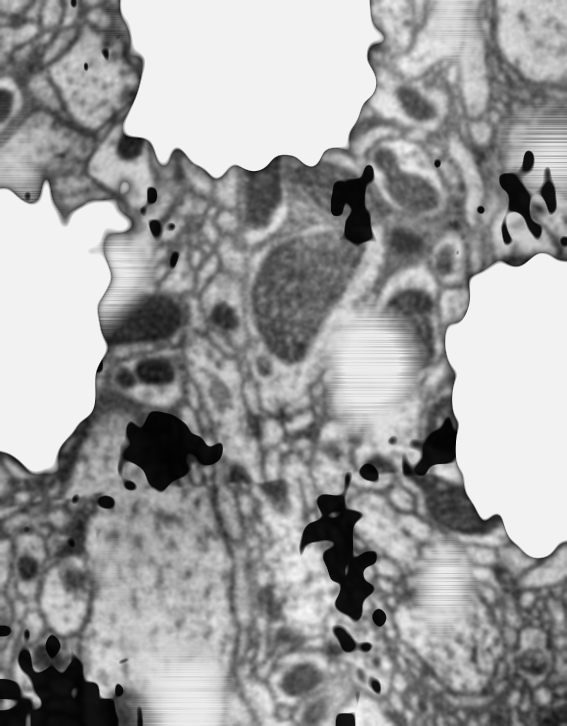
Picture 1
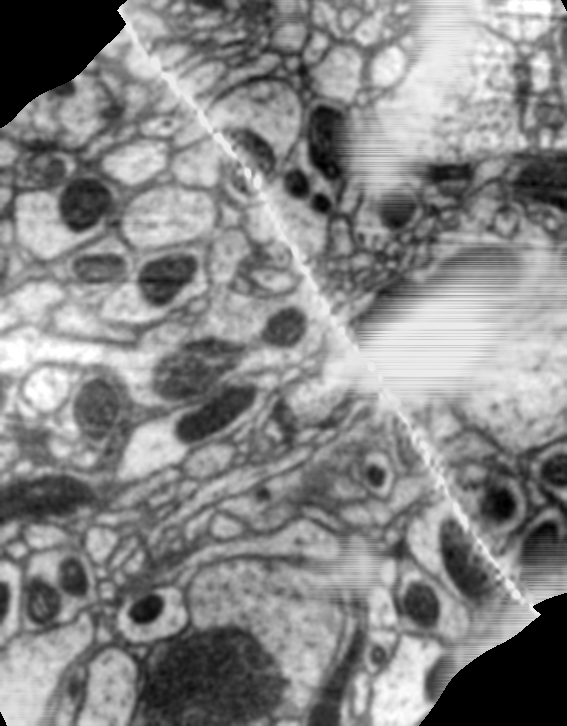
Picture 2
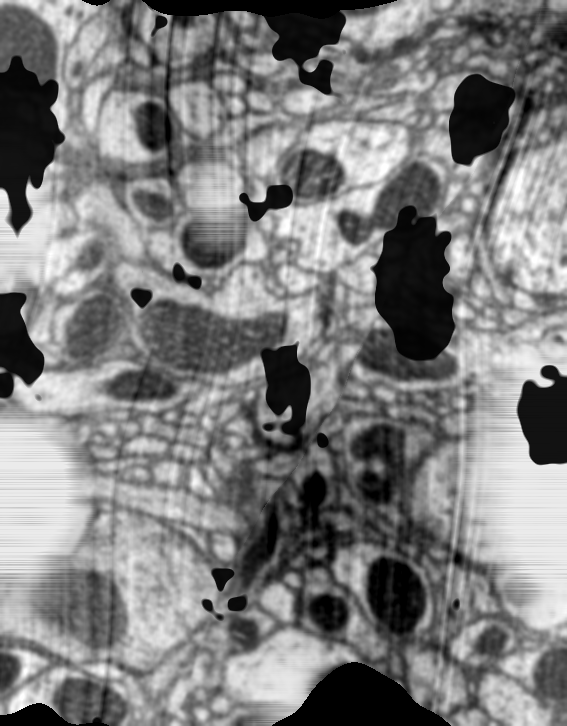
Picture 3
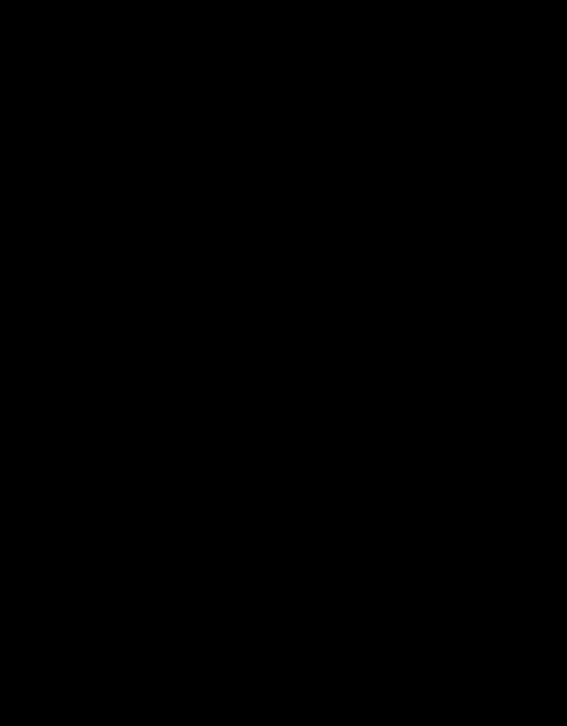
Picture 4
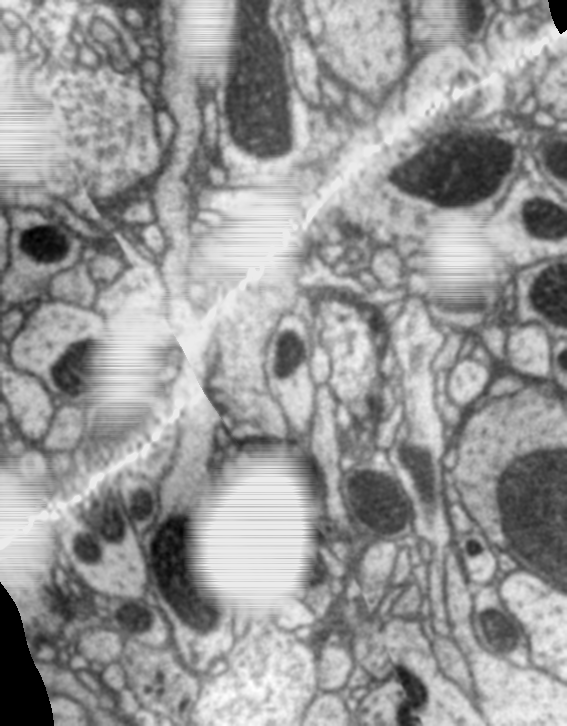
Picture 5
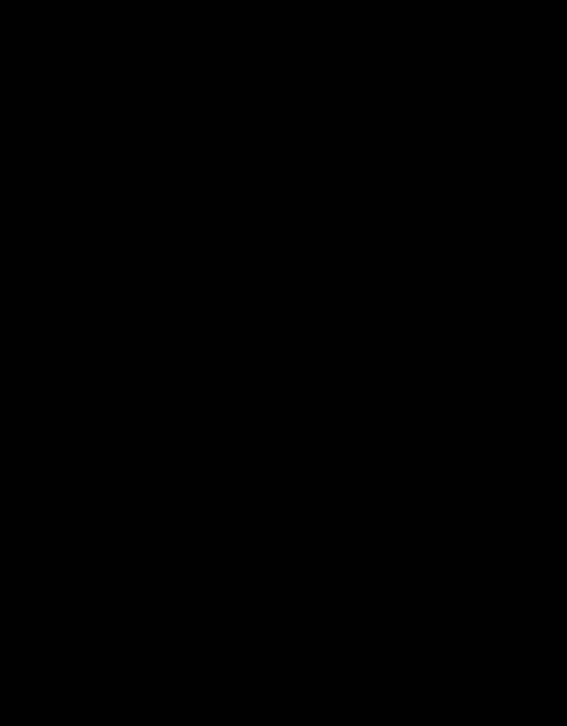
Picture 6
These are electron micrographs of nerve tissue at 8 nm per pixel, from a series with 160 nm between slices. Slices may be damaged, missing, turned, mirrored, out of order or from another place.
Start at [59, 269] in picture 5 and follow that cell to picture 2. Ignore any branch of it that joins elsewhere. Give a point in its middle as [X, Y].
[341, 74]

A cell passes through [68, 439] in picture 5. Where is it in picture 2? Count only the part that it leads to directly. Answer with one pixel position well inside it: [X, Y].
[194, 164]

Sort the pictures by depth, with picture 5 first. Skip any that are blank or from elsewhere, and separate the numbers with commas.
5, 2, 3, 1

